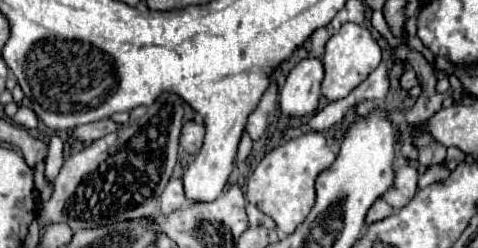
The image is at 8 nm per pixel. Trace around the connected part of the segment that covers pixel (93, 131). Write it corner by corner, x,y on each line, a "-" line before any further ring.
100,119
100,121
94,121
94,123
88,123
88,125
78,125
72,135
74,139
78,139
80,143
84,141
94,141
94,139
100,139
102,135
108,135
112,131
116,131
118,125
112,121
112,119

